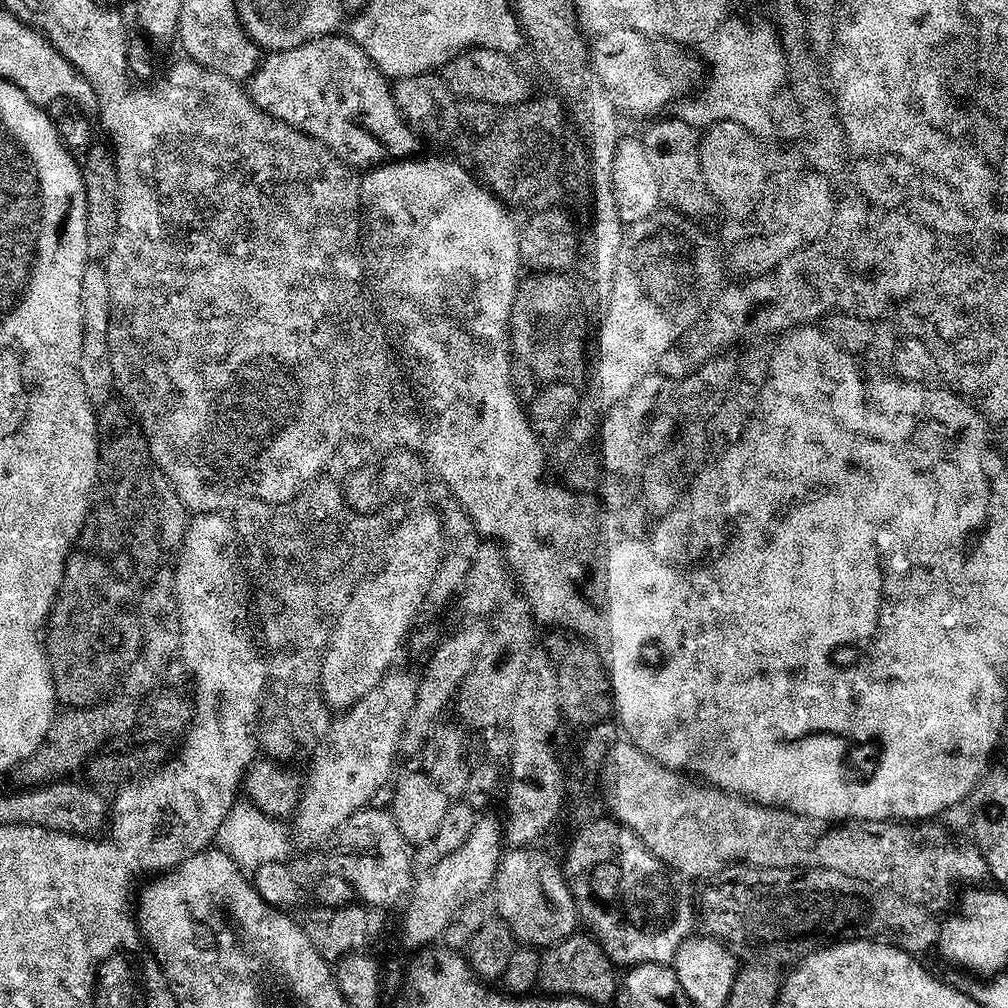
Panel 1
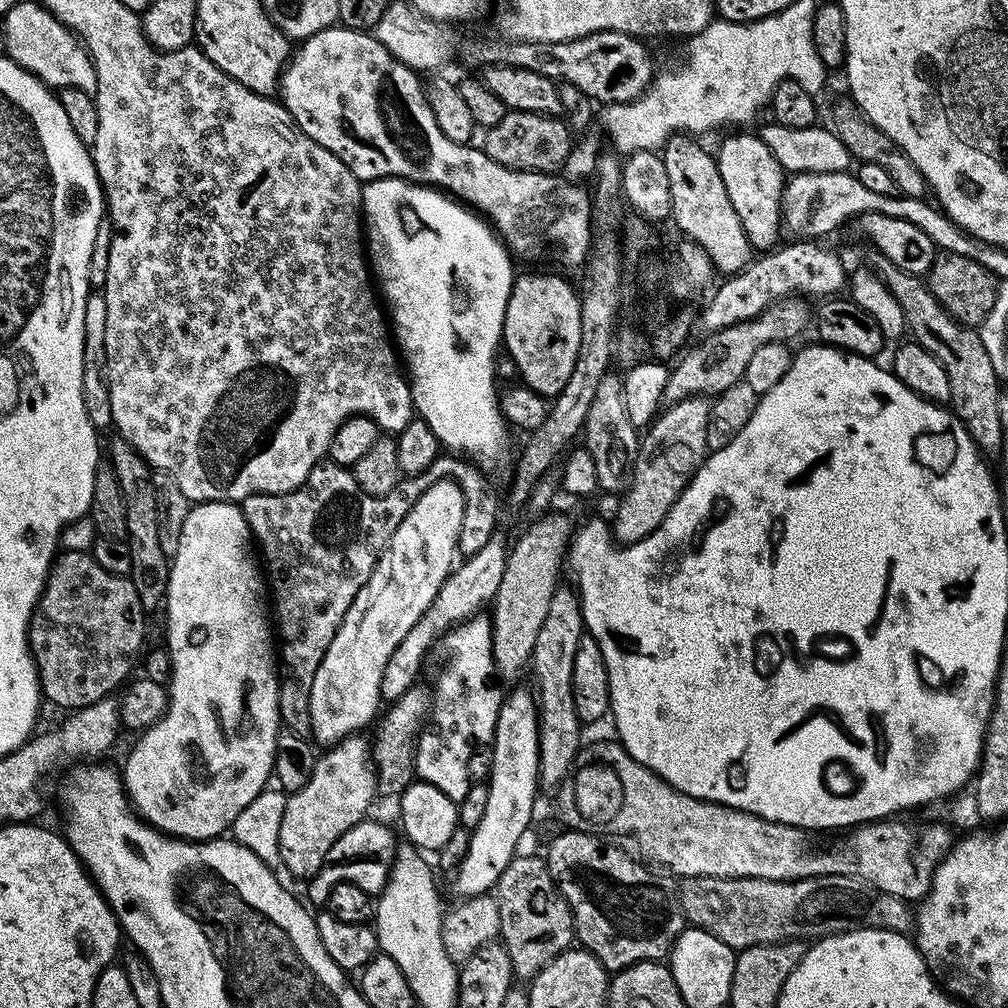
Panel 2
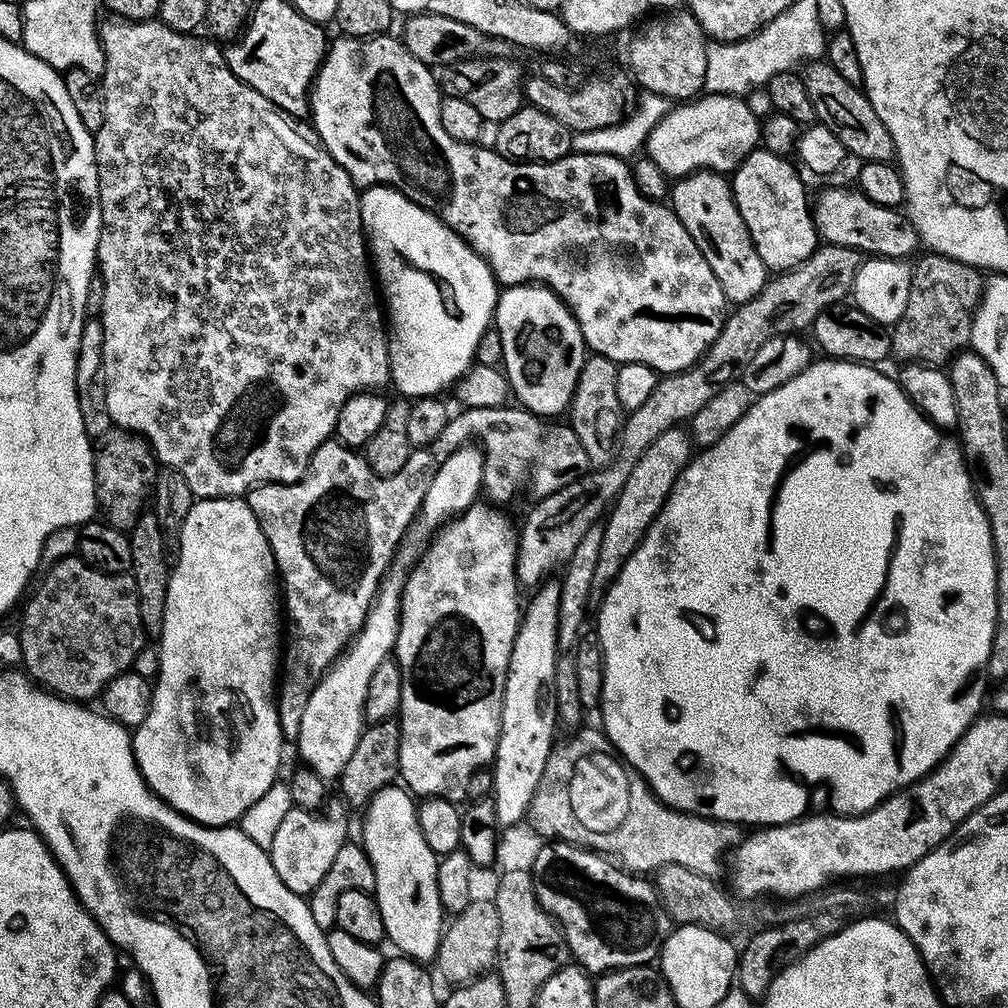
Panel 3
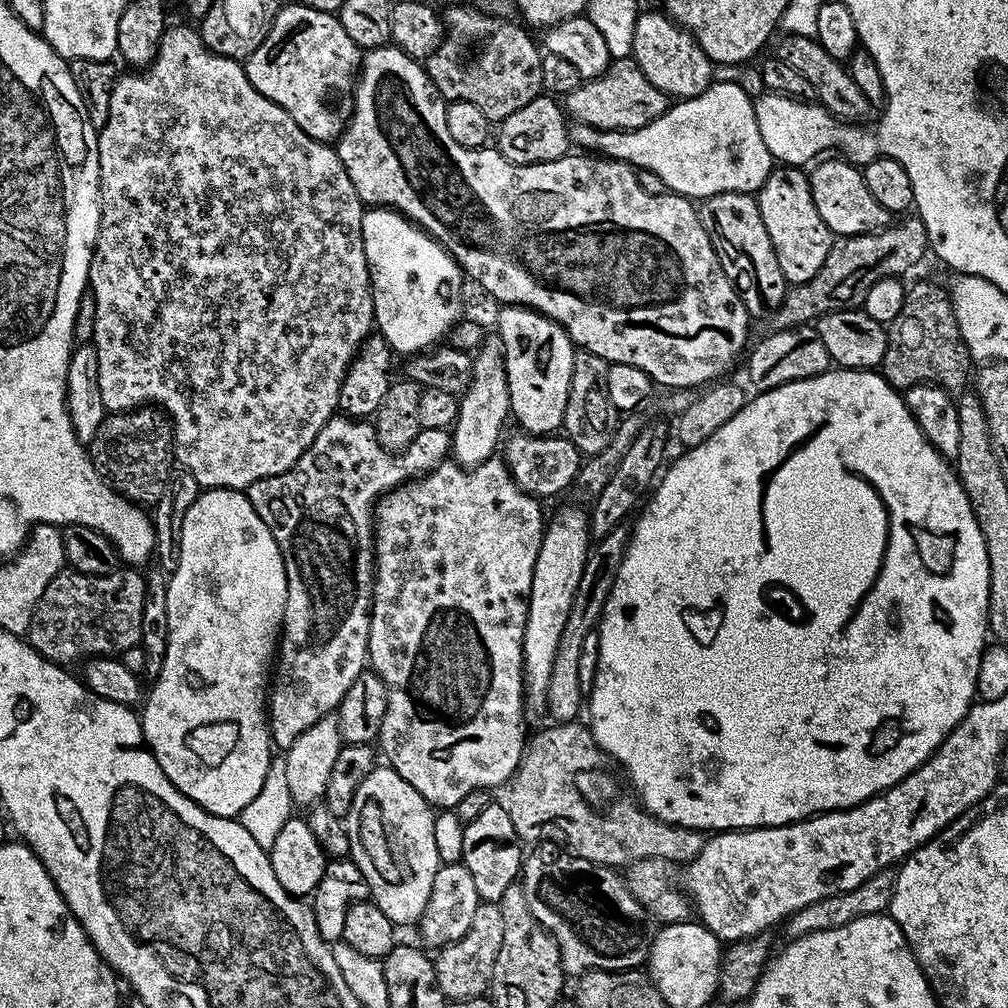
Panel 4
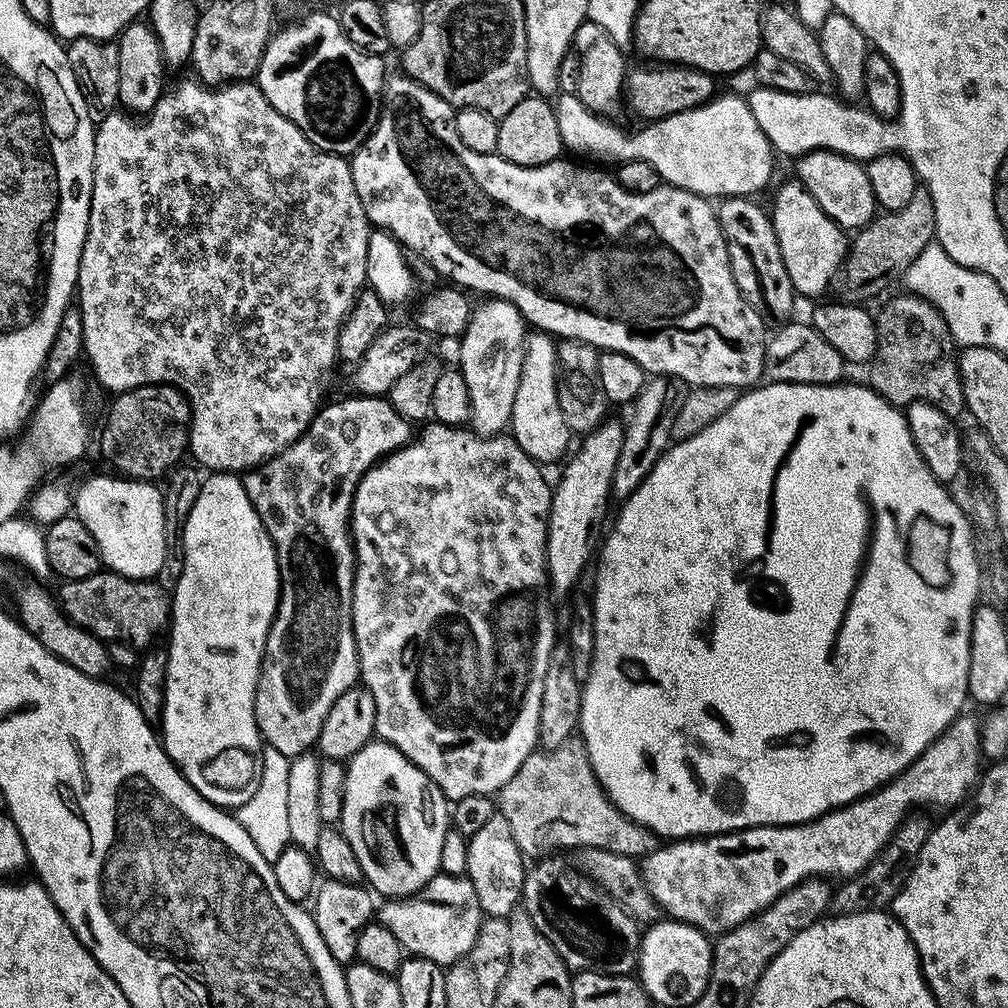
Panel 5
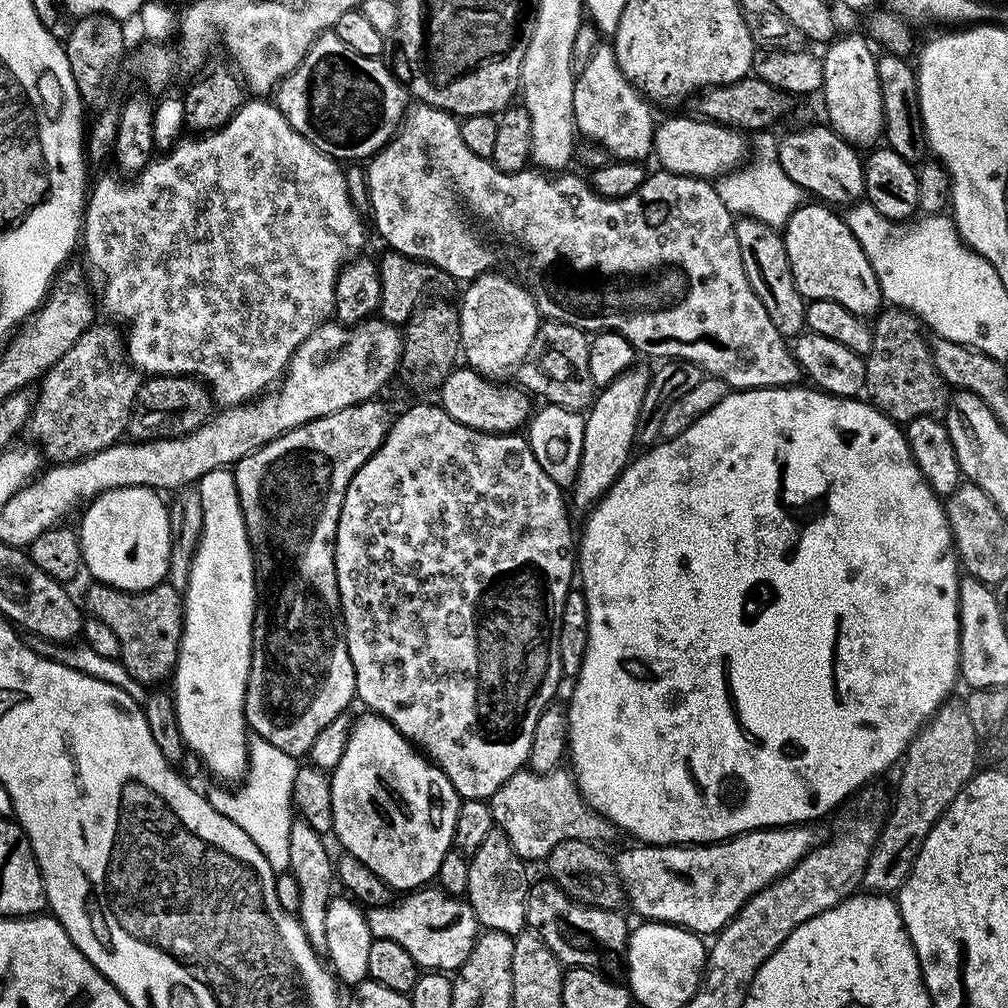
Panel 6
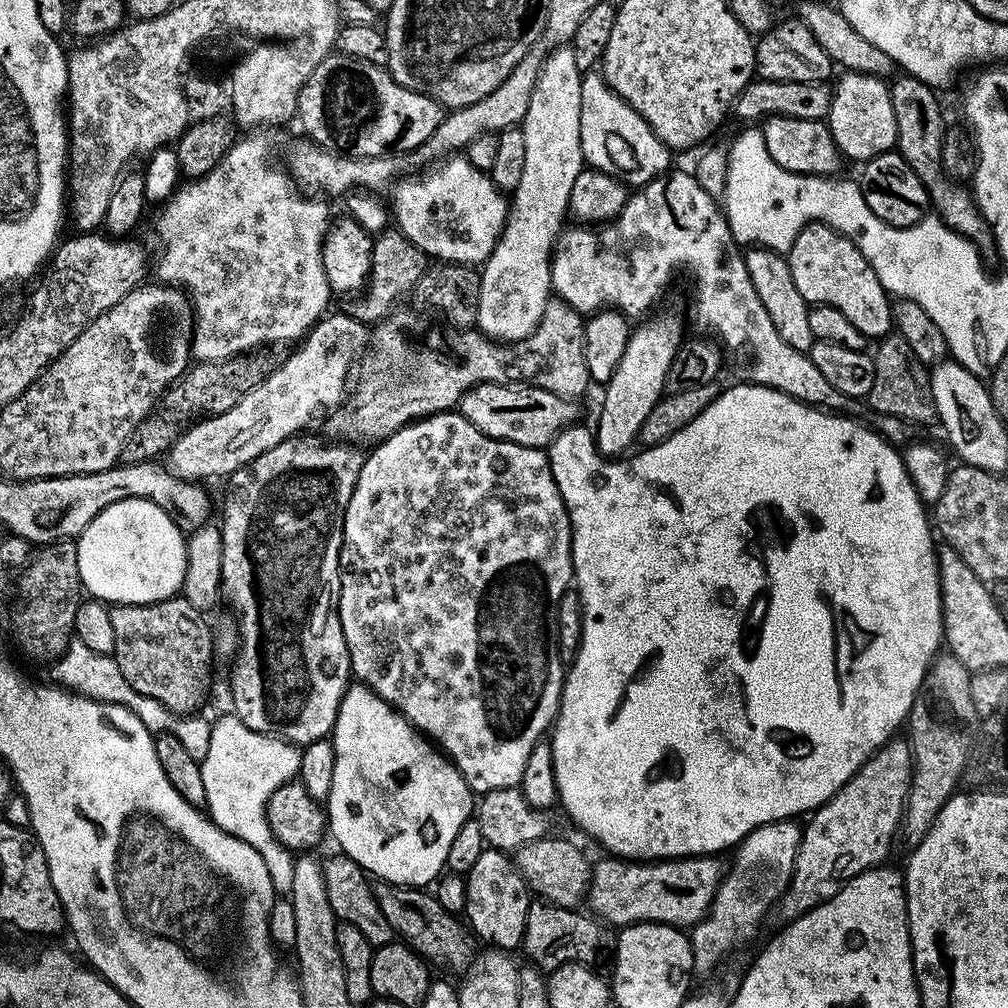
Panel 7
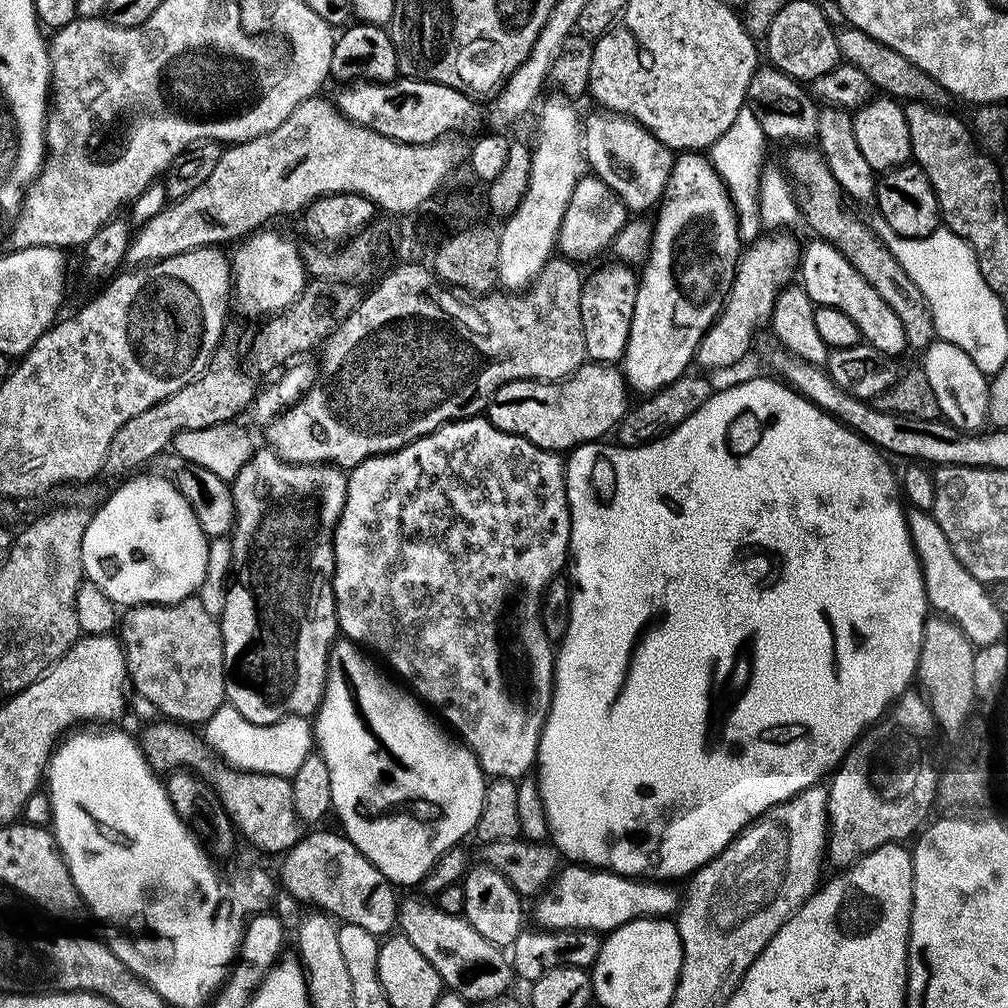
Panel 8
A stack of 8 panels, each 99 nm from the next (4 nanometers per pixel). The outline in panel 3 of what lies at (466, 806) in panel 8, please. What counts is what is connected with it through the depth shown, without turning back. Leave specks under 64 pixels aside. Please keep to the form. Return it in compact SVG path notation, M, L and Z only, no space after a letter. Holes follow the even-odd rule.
M389 786L378 790L362 812L362 847L374 866L374 895L378 910L382 910L382 922L386 922L386 937L390 944L392 940L395 951L409 960L432 962L446 927L446 913L438 894L438 857L430 846L426 846L422 826L418 826L417 807L413 793L403 787Z

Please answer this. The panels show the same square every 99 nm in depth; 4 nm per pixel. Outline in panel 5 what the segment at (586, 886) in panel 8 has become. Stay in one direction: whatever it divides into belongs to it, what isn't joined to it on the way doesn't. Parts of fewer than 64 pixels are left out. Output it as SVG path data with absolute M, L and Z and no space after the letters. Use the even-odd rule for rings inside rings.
M968 715L957 716L956 721L899 776L852 804L825 812L817 820L807 820L804 824L742 828L738 832L725 832L719 836L680 838L665 843L668 844L665 848L664 845L657 846L650 855L643 857L640 873L644 876L650 894L658 902L661 913L681 924L698 928L705 934L723 934L766 910L766 906L774 903L783 892L795 884L801 884L803 880L831 878L840 882L857 876L882 851L900 823L913 810L923 809L920 808L923 804L928 808L952 810L969 799L982 775L982 753L981 721Z

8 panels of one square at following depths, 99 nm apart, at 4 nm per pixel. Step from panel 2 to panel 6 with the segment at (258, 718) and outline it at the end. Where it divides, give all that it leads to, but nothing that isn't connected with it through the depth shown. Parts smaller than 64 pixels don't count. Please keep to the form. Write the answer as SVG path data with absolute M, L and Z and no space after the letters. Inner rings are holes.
M225 466L210 470L198 481L198 487L204 511L203 534L197 544L188 587L182 592L185 631L174 673L178 730L184 739L185 749L196 753L197 758L220 779L217 781L239 781L248 771L250 729L244 719L244 699L252 665L252 627L258 603L256 560L252 557L252 544L248 540L233 469Z

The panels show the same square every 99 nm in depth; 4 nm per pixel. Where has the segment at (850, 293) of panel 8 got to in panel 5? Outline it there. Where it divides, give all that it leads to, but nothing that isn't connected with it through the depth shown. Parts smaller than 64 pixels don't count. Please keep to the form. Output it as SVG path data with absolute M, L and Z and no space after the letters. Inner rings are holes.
M795 178L789 180L789 184L777 190L770 207L778 250L782 250L782 262L786 262L786 274L790 274L790 282L796 293L801 297L820 296L831 284L833 287L848 254L849 241L845 229L838 227L825 214L822 206L814 202L810 190L806 190Z

